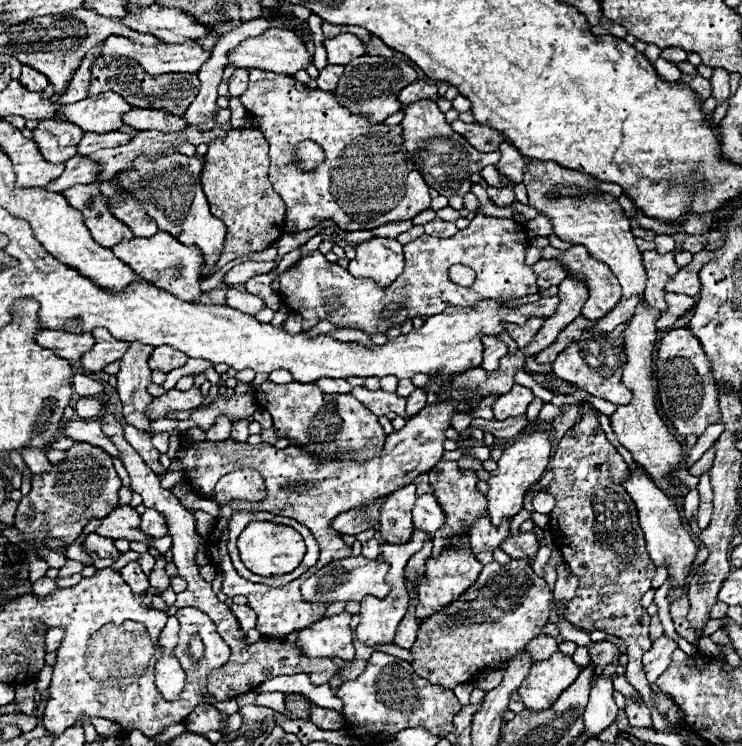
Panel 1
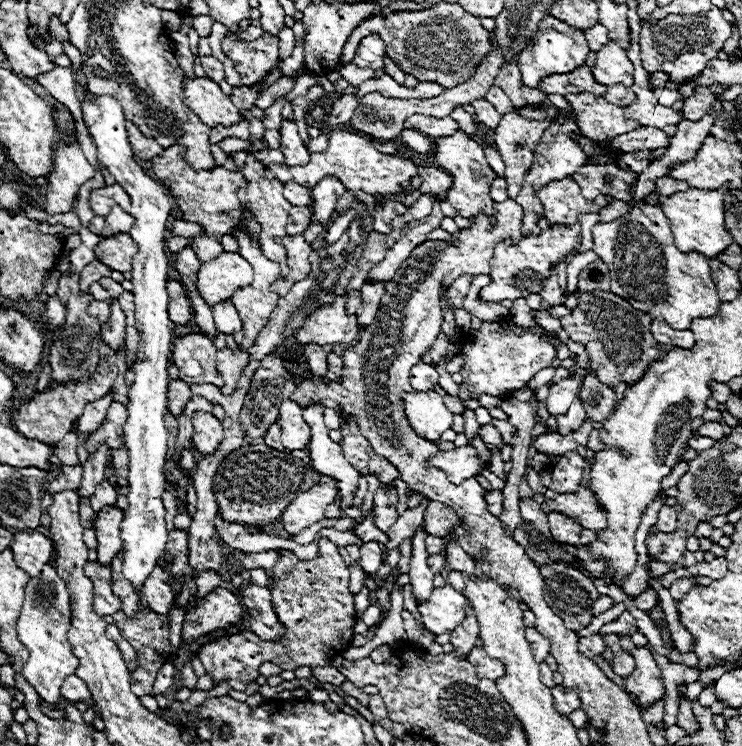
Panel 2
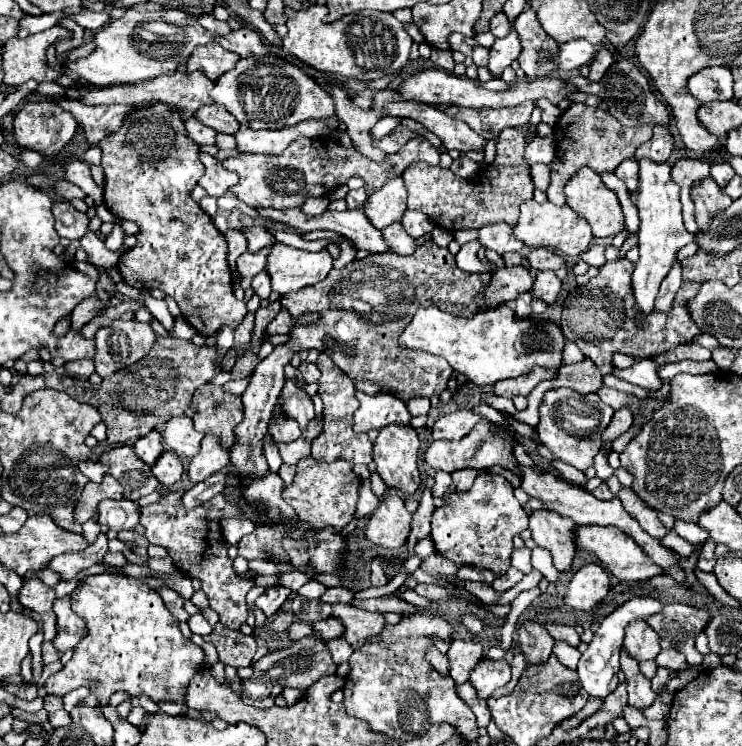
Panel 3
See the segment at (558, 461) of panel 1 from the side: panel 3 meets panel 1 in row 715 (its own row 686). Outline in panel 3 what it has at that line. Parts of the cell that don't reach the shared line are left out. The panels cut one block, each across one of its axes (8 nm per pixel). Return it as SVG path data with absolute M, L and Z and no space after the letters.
M658 668L656 676L652 678L652 690L662 688L662 686L668 682L668 678L672 678L674 674L676 674L676 672L672 672L672 670L668 670L668 668Z

